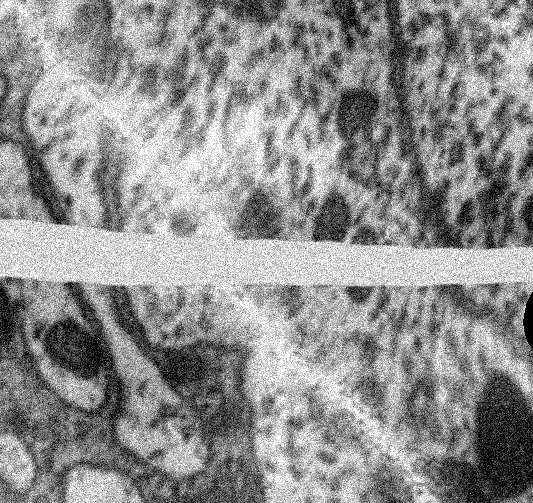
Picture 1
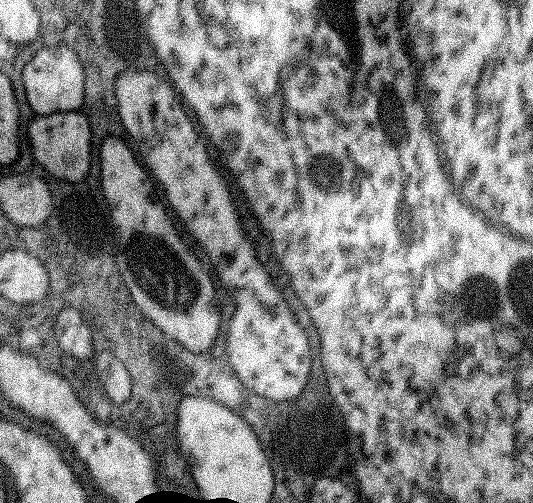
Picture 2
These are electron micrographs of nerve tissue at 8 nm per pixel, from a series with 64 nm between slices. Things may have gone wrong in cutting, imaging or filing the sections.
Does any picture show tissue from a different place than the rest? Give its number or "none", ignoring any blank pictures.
none

